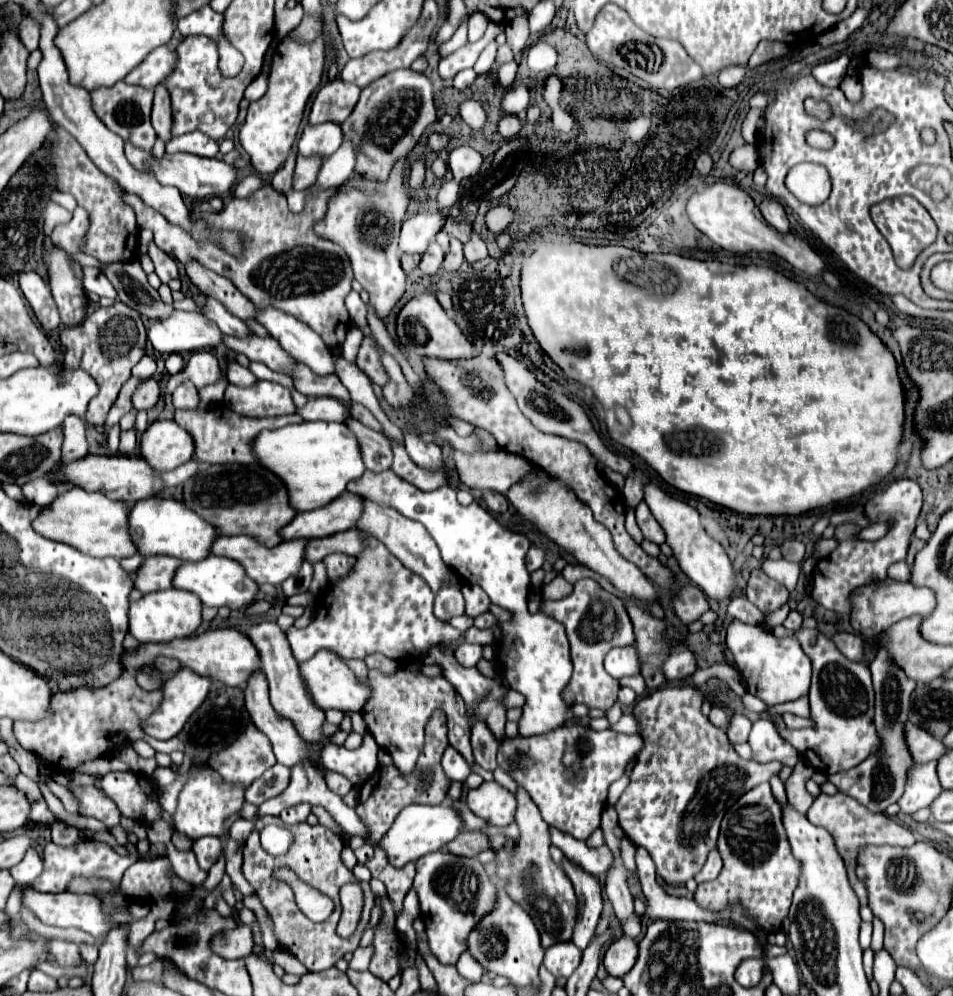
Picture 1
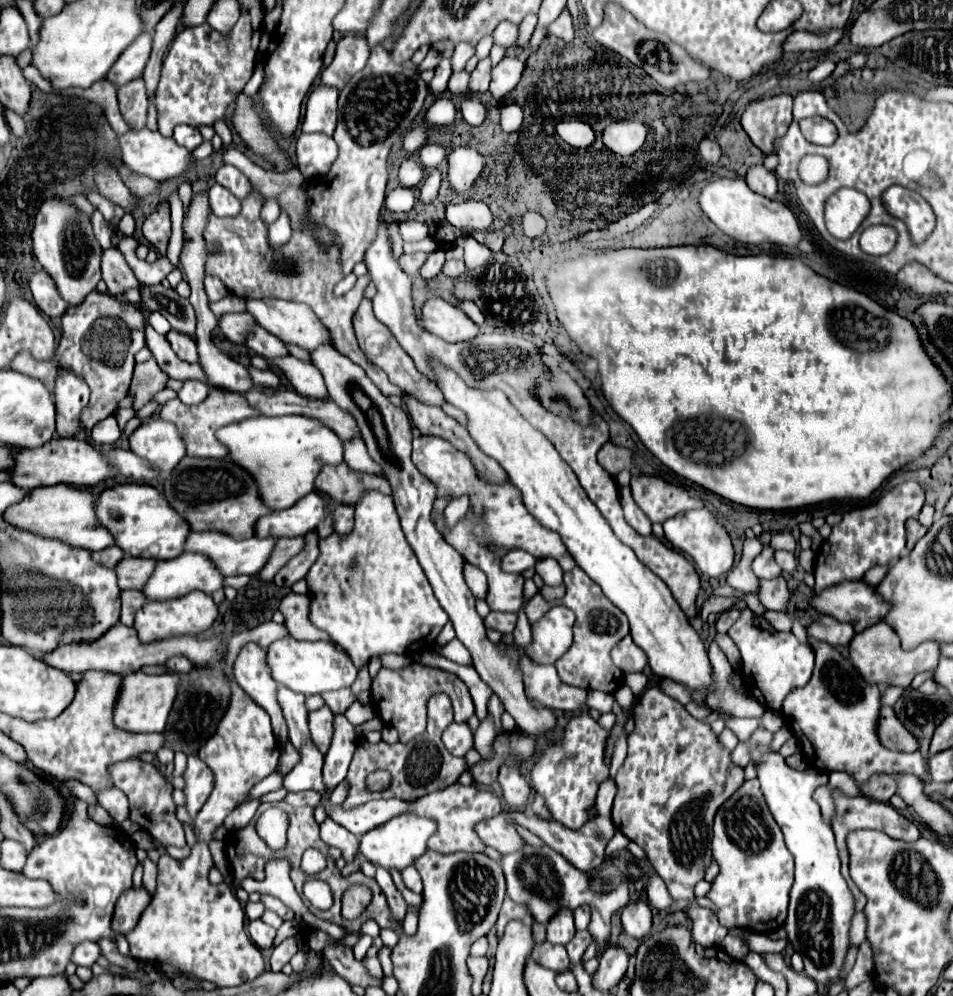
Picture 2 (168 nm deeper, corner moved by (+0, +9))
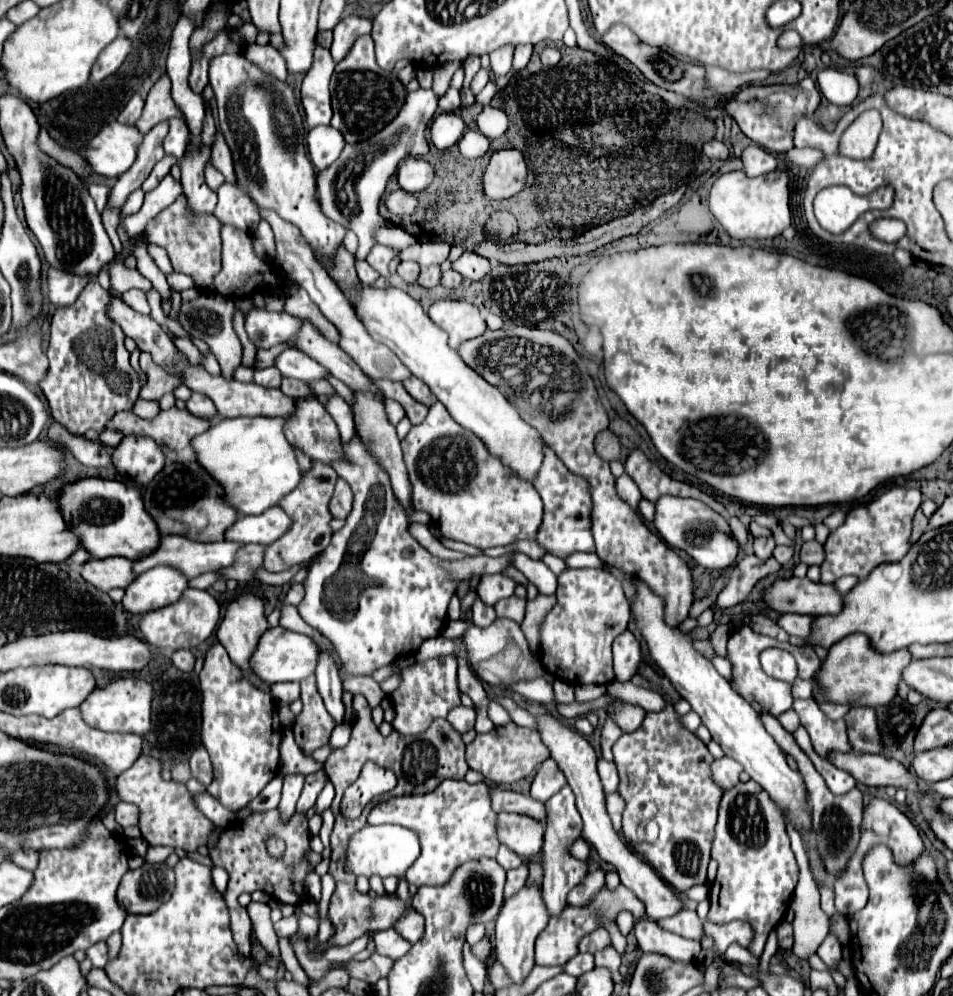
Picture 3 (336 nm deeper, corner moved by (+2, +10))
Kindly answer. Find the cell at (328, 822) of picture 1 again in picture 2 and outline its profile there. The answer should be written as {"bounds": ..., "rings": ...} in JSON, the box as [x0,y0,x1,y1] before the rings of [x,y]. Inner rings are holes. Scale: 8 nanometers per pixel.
{"bounds":[320,817,358,863],"rings":[[[330,817],[324,819],[324,823],[320,825],[320,837],[330,845],[330,847],[338,847],[342,849],[342,855],[348,863],[352,863],[354,853],[358,849],[358,837],[352,835],[348,829],[344,829],[342,825],[338,825],[336,821],[332,821]]]}

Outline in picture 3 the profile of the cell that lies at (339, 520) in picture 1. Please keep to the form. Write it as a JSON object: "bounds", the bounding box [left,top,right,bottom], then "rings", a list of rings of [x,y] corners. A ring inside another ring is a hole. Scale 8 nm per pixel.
{"bounds":[226,508,292,544],"rings":[[[270,508],[266,512],[262,512],[260,516],[240,516],[234,522],[234,528],[226,528],[226,540],[234,540],[236,544],[272,544],[274,540],[278,540],[288,528],[290,528],[292,520],[290,516],[286,516],[286,512],[282,508]]]}

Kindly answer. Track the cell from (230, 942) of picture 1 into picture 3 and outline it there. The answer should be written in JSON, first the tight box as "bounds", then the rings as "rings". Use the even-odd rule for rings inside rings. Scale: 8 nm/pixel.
{"bounds":[274,916,298,938],"rings":[[[290,916],[290,918],[282,918],[280,922],[274,924],[274,930],[278,936],[284,936],[284,938],[290,938],[292,934],[298,932],[298,916]]]}

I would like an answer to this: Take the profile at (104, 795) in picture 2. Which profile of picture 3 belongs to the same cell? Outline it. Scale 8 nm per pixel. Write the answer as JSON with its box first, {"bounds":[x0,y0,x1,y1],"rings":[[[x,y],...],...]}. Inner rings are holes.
{"bounds":[116,802,138,828],"rings":[[[120,802],[116,806],[116,820],[120,826],[128,828],[128,826],[136,826],[138,824],[138,808],[134,808],[134,804],[126,804]]]}

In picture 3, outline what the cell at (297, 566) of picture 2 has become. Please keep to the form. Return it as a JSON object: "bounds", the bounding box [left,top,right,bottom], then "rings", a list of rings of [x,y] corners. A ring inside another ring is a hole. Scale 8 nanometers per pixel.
{"bounds":[264,460,338,572],"rings":[[[312,460],[312,468],[302,474],[302,484],[290,492],[290,496],[282,498],[282,504],[278,504],[288,516],[294,516],[294,524],[286,536],[278,538],[274,544],[266,546],[266,556],[264,556],[264,568],[268,572],[282,572],[292,568],[298,562],[310,560],[318,552],[322,552],[332,538],[332,528],[330,528],[330,510],[328,502],[334,492],[334,484],[338,480],[338,474],[332,470],[328,464],[318,464],[318,460]]]}

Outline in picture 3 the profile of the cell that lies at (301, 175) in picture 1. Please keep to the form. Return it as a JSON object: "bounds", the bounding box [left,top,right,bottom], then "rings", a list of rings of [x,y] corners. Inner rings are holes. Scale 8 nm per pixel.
{"bounds":[306,126,346,170],"rings":[[[332,126],[312,128],[306,136],[306,142],[308,142],[310,160],[312,160],[316,170],[328,168],[340,156],[340,152],[346,144],[344,136]]]}

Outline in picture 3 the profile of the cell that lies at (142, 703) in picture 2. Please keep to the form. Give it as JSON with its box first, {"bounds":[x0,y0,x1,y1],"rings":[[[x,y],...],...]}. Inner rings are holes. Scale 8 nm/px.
{"bounds":[78,678,152,736],"rings":[[[120,678],[112,680],[106,686],[96,688],[78,708],[92,728],[102,732],[130,732],[144,736],[150,730],[150,700],[152,700],[152,686],[146,680],[134,678]]]}

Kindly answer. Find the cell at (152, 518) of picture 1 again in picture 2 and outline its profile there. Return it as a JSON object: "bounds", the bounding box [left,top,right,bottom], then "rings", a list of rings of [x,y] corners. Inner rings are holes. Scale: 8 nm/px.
{"bounds":[96,483,190,559],"rings":[[[116,483],[104,489],[96,501],[96,515],[100,523],[112,531],[116,545],[130,557],[174,559],[184,553],[184,541],[188,539],[190,525],[164,501],[164,495],[144,483]]]}

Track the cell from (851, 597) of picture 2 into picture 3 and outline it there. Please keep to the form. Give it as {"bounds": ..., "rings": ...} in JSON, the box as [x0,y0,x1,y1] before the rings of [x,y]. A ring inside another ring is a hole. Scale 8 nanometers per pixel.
{"bounds":[762,578,842,616],"rings":[[[776,578],[764,592],[762,602],[780,612],[796,612],[808,616],[838,614],[842,610],[842,596],[830,584],[812,582],[808,578]]]}

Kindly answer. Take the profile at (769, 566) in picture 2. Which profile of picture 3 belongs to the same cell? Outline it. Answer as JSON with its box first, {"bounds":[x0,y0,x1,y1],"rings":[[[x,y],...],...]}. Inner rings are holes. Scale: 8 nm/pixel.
{"bounds":[754,538,774,560],"rings":[[[754,538],[754,554],[762,560],[770,558],[772,556],[772,550],[774,550],[774,538]]]}

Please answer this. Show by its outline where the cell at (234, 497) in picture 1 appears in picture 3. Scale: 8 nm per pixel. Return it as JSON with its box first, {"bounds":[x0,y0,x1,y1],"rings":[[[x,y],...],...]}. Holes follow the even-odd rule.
{"bounds":[144,464,238,540],"rings":[[[168,464],[146,488],[144,488],[146,512],[158,524],[162,534],[190,536],[192,540],[224,540],[224,530],[238,518],[236,510],[222,502],[220,484],[206,474],[206,470],[194,464]]]}

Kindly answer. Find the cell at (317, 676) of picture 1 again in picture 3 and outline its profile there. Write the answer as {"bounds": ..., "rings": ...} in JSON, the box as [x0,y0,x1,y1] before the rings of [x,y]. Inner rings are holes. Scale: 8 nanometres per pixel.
{"bounds":[250,626,318,682],"rings":[[[282,626],[268,628],[262,640],[258,642],[258,650],[254,656],[250,656],[250,670],[264,682],[300,682],[302,678],[314,674],[318,660],[318,648],[312,638],[306,634],[298,634],[292,630],[286,630]]]}

